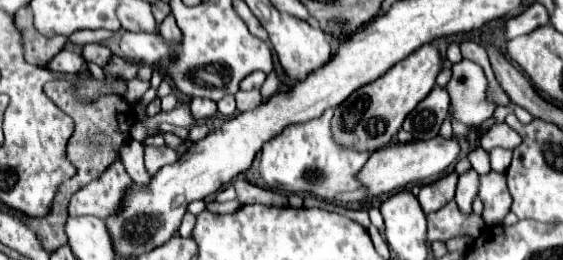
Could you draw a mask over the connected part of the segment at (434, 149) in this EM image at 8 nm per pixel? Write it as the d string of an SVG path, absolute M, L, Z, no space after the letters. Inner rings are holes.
M440 134L430 140L416 140L416 142L408 142L408 144L390 144L390 146L374 150L374 154L366 162L366 166L358 172L358 180L364 184L364 188L368 188L370 196L380 196L380 194L388 194L392 190L402 190L408 184L434 182L434 180L438 180L434 176L444 174L450 164L458 162L460 152L462 152L462 148L460 148L460 142L456 136L442 138Z

